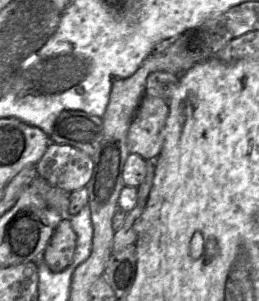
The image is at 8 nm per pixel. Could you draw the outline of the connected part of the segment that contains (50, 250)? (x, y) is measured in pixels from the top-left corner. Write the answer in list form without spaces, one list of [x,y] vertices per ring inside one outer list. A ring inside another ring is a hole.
[[[64,217],[56,227],[45,251],[43,260],[54,272],[65,270],[72,262],[76,250],[77,235],[69,217]]]

